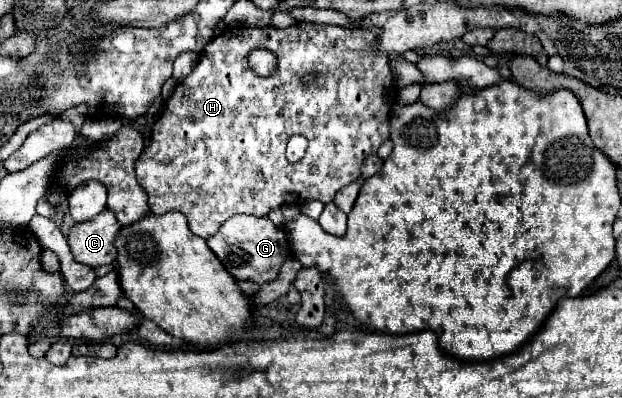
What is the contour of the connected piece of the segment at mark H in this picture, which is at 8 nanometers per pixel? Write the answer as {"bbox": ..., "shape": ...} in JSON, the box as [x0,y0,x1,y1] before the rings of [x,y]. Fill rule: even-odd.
{"bbox":[135,22,395,240],"shape":[[[297,22],[295,26],[289,26],[285,30],[273,28],[273,26],[269,26],[269,28],[229,28],[223,34],[219,34],[217,38],[213,38],[207,44],[207,48],[203,48],[201,58],[199,58],[197,66],[193,68],[193,72],[175,86],[173,94],[165,102],[165,108],[163,108],[161,116],[153,124],[149,146],[141,152],[141,156],[139,156],[137,164],[135,164],[137,180],[145,188],[145,192],[149,194],[151,212],[157,214],[157,216],[163,216],[167,212],[183,212],[187,216],[191,232],[207,240],[209,236],[213,236],[221,228],[221,224],[225,220],[229,220],[235,214],[267,216],[269,210],[273,210],[277,206],[283,206],[285,202],[295,204],[295,206],[303,206],[307,200],[319,200],[323,204],[333,202],[333,196],[335,196],[337,190],[341,190],[343,186],[355,182],[361,176],[359,168],[361,168],[363,160],[367,156],[375,154],[377,148],[383,144],[383,140],[389,138],[389,110],[391,110],[391,106],[395,102],[395,98],[393,98],[395,82],[393,82],[393,76],[391,76],[391,70],[389,70],[389,60],[379,60],[379,62],[377,60],[367,60],[367,52],[363,52],[363,48],[367,48],[367,44],[371,44],[371,40],[375,40],[375,32],[371,28],[351,30],[351,28],[343,28],[343,26],[311,24],[311,22]],[[253,48],[265,48],[265,50],[271,50],[273,54],[277,54],[279,68],[277,68],[275,76],[259,78],[247,68],[247,54]],[[343,66],[351,68],[351,72],[345,74]],[[311,70],[323,72],[323,80],[317,80],[315,84],[301,84],[301,76],[305,72],[311,72]],[[295,134],[305,136],[309,146],[307,146],[305,156],[299,162],[289,162],[287,156],[285,156],[285,146],[287,146],[287,140],[291,136],[295,136]]]}

